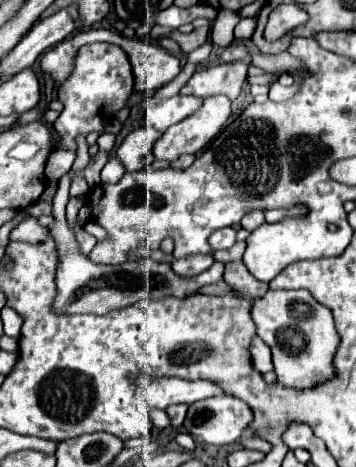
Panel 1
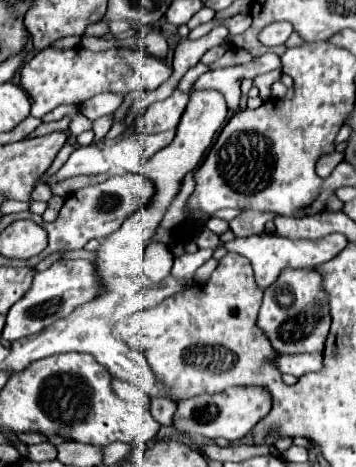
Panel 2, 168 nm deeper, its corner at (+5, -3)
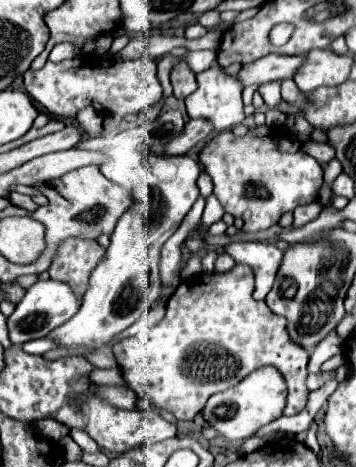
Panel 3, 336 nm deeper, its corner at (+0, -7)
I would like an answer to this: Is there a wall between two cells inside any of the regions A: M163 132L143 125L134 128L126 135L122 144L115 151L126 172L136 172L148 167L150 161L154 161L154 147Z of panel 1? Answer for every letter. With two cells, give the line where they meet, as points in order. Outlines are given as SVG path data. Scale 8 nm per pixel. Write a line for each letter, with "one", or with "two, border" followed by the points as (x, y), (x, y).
A: one

